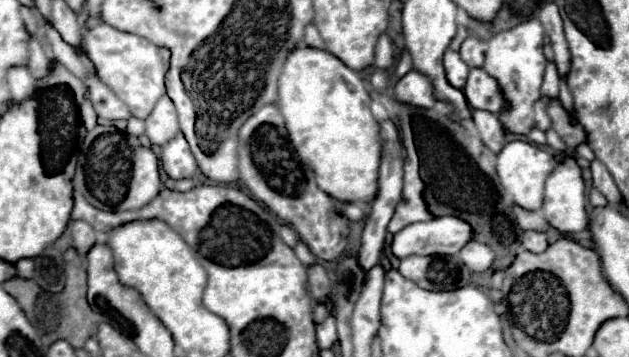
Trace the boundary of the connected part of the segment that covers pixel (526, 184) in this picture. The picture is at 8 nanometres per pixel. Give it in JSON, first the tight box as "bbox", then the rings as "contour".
{"bbox":[497,141,557,211],"contour":[[[511,141],[497,155],[497,175],[501,179],[501,185],[511,193],[513,201],[519,207],[537,211],[543,205],[543,185],[545,185],[545,179],[555,169],[555,163],[557,161],[547,151],[543,151],[541,147],[531,145],[527,141]]]}

